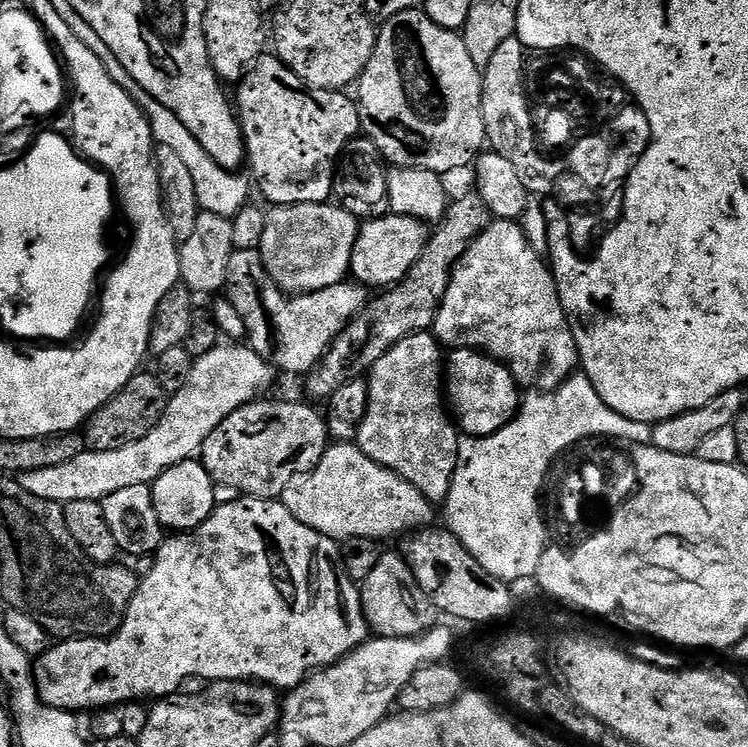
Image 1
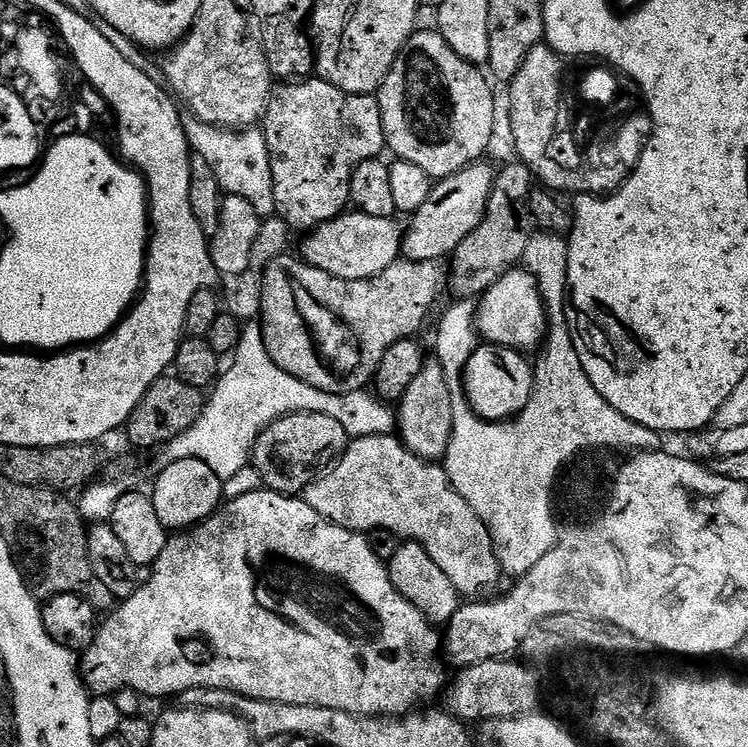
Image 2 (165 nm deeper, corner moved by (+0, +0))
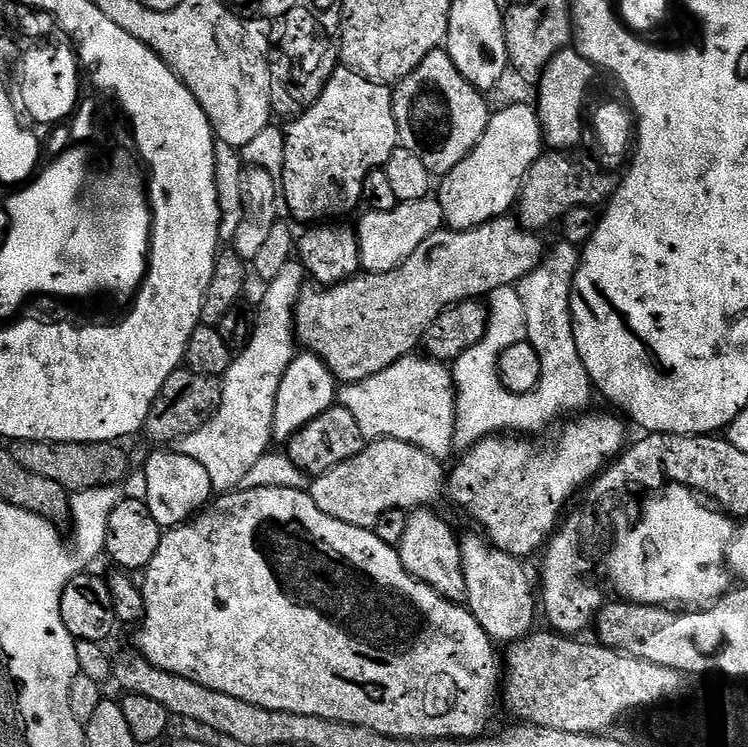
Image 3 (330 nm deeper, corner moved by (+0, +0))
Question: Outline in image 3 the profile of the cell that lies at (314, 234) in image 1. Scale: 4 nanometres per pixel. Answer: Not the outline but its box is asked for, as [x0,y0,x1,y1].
[354,198,446,273]

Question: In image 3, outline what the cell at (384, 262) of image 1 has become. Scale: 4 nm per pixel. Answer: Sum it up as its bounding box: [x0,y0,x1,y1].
[438,103,545,232]

